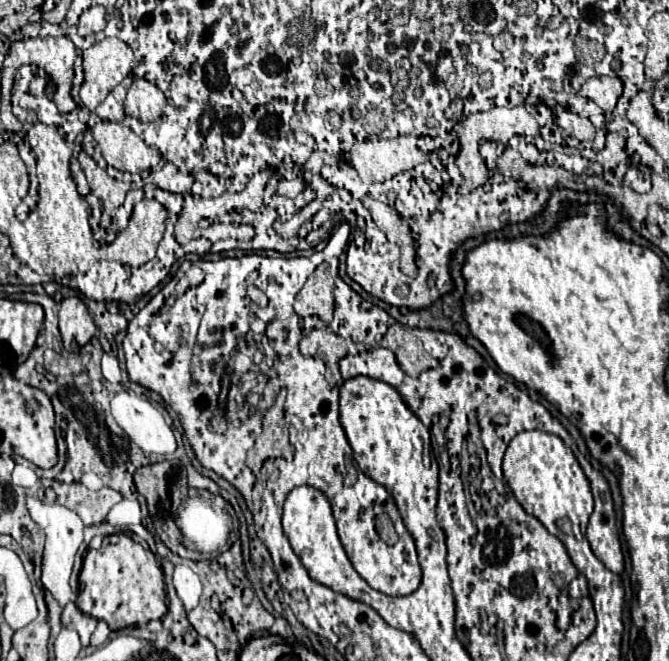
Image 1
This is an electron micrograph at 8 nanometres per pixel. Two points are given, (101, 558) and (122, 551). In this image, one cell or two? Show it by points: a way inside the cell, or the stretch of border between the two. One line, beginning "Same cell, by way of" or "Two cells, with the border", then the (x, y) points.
Same cell, by way of (111, 556)

